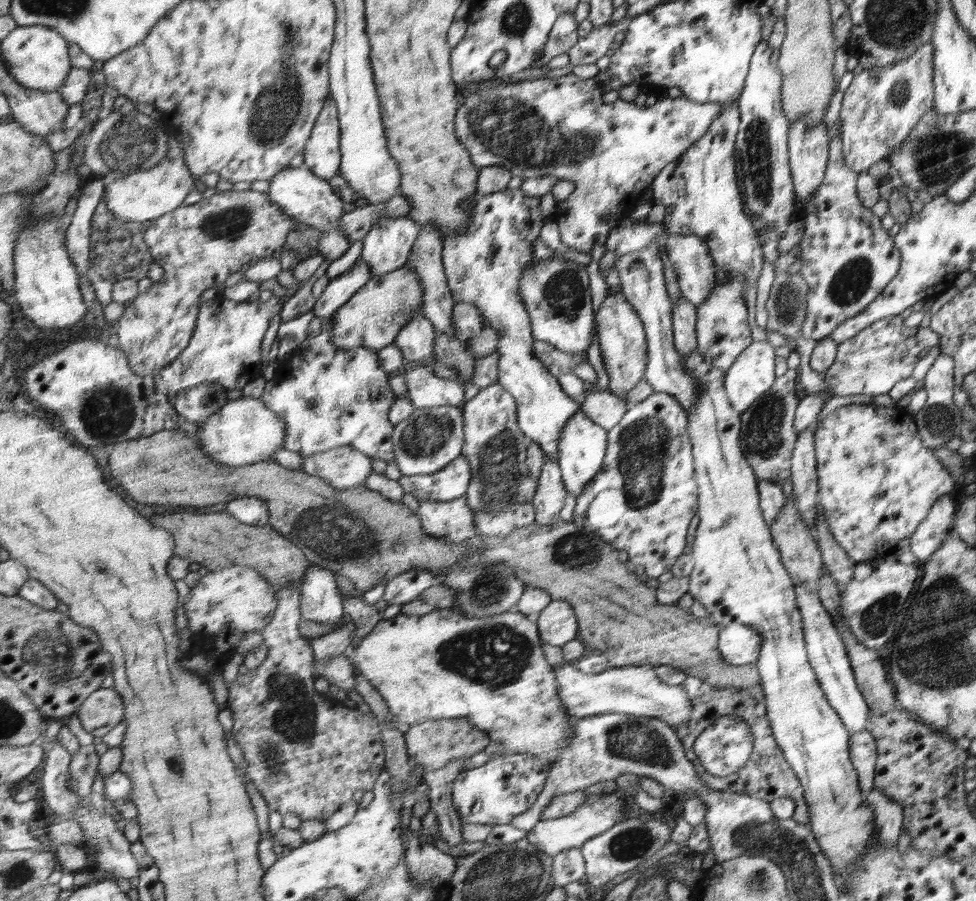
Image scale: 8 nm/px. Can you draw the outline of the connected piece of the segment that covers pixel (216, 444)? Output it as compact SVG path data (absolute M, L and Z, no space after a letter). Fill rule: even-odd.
M242 396L235 401L231 400L212 418L198 424L201 430L201 440L198 440L198 444L204 454L230 466L246 466L268 460L278 448L285 448L285 420L260 398Z

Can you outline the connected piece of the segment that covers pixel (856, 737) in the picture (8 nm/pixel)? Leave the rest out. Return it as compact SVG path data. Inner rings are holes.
M869 730L851 733L849 759L858 773L859 787L862 792L866 793L872 790L876 776L877 746L875 738Z

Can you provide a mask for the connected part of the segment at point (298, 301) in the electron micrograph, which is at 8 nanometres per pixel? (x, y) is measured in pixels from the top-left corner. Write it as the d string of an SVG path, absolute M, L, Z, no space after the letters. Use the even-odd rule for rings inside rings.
M324 260L315 273L299 288L294 294L292 300L283 304L281 314L281 323L286 323L295 319L298 315L311 311L315 305L315 298L312 296L313 284L321 276L327 273L327 268L331 264L330 260Z

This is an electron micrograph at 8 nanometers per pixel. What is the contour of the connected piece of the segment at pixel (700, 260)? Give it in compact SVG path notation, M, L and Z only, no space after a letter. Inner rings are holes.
M669 234L663 243L667 247L667 254L674 272L677 274L681 296L691 302L696 308L707 300L717 282L718 268L715 266L712 257L709 255L708 245L695 234Z

